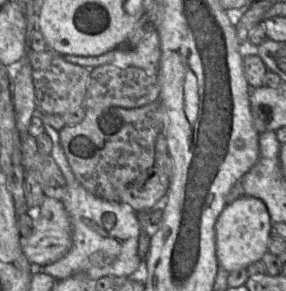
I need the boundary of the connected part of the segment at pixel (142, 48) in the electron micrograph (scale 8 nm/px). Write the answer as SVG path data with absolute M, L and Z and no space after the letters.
M157 31L145 36L135 47L117 47L99 56L63 55L63 58L85 68L115 65L120 68L138 67L149 74L157 75L161 57L160 37Z

